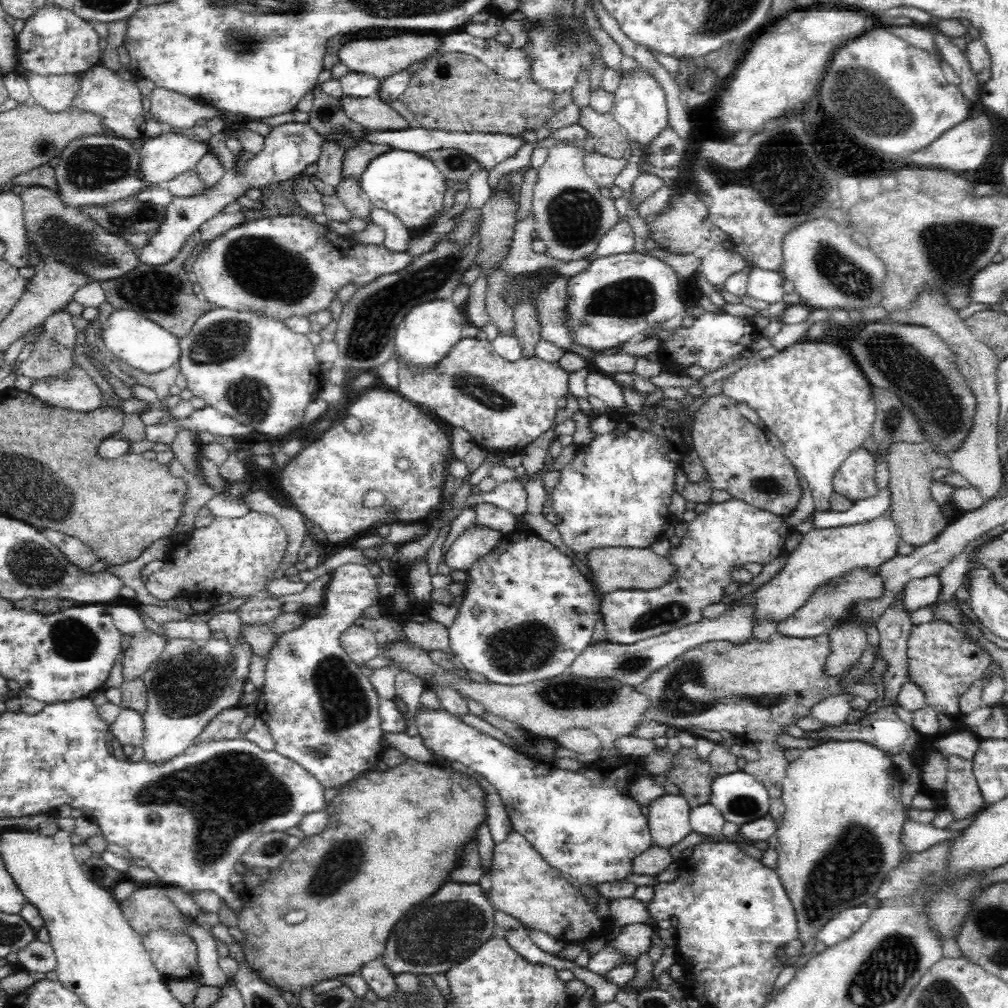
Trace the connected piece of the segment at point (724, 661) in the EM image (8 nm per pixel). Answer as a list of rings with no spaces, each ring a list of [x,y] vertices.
[[[774,632],[768,640],[756,640],[751,636],[743,643],[727,640],[699,644],[677,656],[666,666],[653,672],[649,678],[636,687],[636,691],[650,698],[652,706],[644,718],[662,721],[680,730],[689,730],[690,726],[720,732],[728,730],[732,735],[751,744],[757,757],[748,761],[743,771],[760,781],[769,792],[769,813],[780,824],[784,814],[783,778],[786,776],[788,762],[786,752],[776,740],[784,734],[784,726],[796,724],[800,718],[812,717],[812,708],[834,696],[846,697],[853,687],[874,684],[874,668],[868,668],[862,676],[850,678],[854,664],[848,665],[836,676],[828,675],[828,658],[832,654],[832,643],[827,634],[816,638],[800,638]]]

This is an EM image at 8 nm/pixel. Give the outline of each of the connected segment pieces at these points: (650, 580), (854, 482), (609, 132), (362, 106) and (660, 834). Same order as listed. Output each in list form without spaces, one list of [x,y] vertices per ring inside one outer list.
[[[600,548],[587,555],[599,591],[603,594],[615,592],[617,589],[626,591],[654,591],[672,583],[679,574],[679,568],[668,557],[655,554],[650,548]]]
[[[864,447],[855,450],[836,470],[832,478],[834,492],[853,502],[876,496],[879,489],[876,487],[875,470],[872,453]]]
[[[584,106],[579,111],[578,124],[587,130],[587,137],[582,143],[584,151],[619,159],[631,148],[626,130],[621,128],[611,112],[596,112],[590,106]]]
[[[376,93],[368,98],[341,97],[339,100],[345,114],[372,133],[402,131],[411,128],[410,122],[406,120],[407,117],[398,114]]]
[[[665,794],[648,806],[648,823],[653,844],[670,849],[686,835],[693,833],[689,824],[691,813],[684,795]]]

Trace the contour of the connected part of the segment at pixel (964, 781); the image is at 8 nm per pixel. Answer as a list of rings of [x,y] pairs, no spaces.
[[[956,754],[948,755],[945,761],[946,808],[952,812],[954,820],[961,820],[985,805],[983,793],[976,782],[972,761]]]

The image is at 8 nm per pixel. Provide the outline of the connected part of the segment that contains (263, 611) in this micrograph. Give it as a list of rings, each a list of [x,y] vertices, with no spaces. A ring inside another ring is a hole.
[[[248,511],[240,517],[215,517],[210,526],[194,528],[181,543],[172,546],[169,556],[164,560],[164,566],[148,576],[147,592],[158,600],[172,600],[186,597],[193,600],[201,593],[209,596],[220,596],[222,592],[230,592],[235,598],[244,598],[246,602],[236,610],[242,622],[247,624],[268,624],[282,612],[283,603],[270,595],[266,587],[272,582],[268,576],[282,565],[284,554],[288,549],[288,531],[280,525],[276,517]]]

